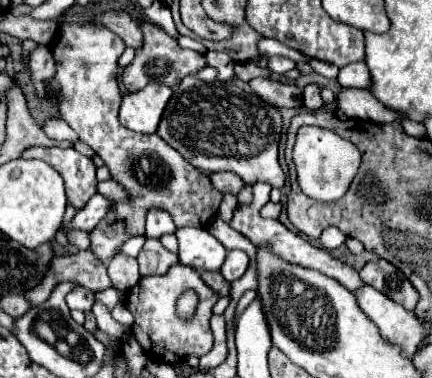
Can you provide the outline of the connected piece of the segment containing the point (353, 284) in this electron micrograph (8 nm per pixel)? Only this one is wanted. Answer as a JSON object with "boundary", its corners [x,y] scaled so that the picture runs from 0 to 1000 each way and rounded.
{"boundary":[[[590,484],[586,492],[583,534],[579,534],[579,540],[565,540],[565,545],[556,545],[556,550],[542,556],[542,577],[537,577],[532,598],[537,598],[542,608],[551,608],[556,619],[565,619],[569,630],[579,630],[593,651],[602,651],[602,646],[625,646],[630,661],[634,661],[644,677],[653,677],[657,688],[667,688],[667,693],[676,693],[676,698],[708,704],[708,709],[727,709],[727,714],[736,714],[736,720],[750,720],[755,730],[778,735],[778,741],[782,741],[792,757],[801,757],[810,772],[829,772],[829,767],[843,757],[843,741],[833,741],[829,714],[819,714],[810,698],[801,698],[801,693],[792,693],[792,688],[769,683],[769,677],[759,672],[759,661],[750,661],[750,656],[741,656],[741,651],[727,651],[722,640],[704,635],[694,619],[671,614],[653,587],[644,587],[644,582],[611,582],[611,577],[602,571],[602,550],[625,532],[627,500],[630,495],[620,484]]]}

